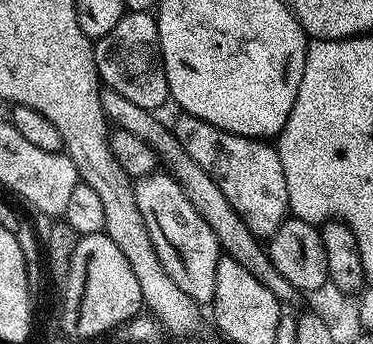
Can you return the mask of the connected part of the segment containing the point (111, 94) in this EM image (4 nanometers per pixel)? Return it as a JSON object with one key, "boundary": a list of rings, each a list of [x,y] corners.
{"boundary":[[[104,88],[101,91],[101,105],[104,115],[108,122],[114,127],[125,131],[130,131],[139,139],[150,143],[154,151],[158,154],[160,160],[164,162],[169,161],[169,171],[172,177],[178,182],[186,193],[186,197],[192,203],[193,207],[197,207],[198,213],[210,229],[213,231],[215,237],[218,239],[220,250],[224,254],[233,259],[237,259],[237,263],[245,270],[249,271],[251,275],[257,277],[265,287],[272,291],[275,298],[281,303],[293,300],[298,297],[299,291],[293,287],[291,283],[277,269],[272,263],[272,259],[267,254],[266,248],[260,243],[260,240],[252,235],[235,211],[225,195],[222,194],[221,189],[217,187],[217,183],[199,163],[194,162],[189,158],[188,153],[180,145],[180,141],[176,139],[174,130],[167,124],[167,126],[159,121],[158,117],[152,110],[139,107],[137,103],[130,102],[120,92],[113,89]]]}

